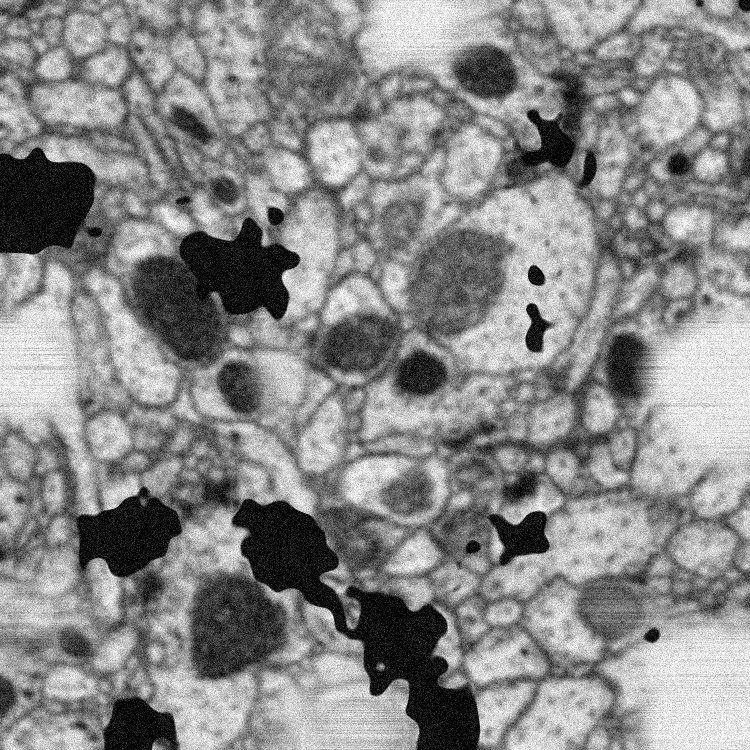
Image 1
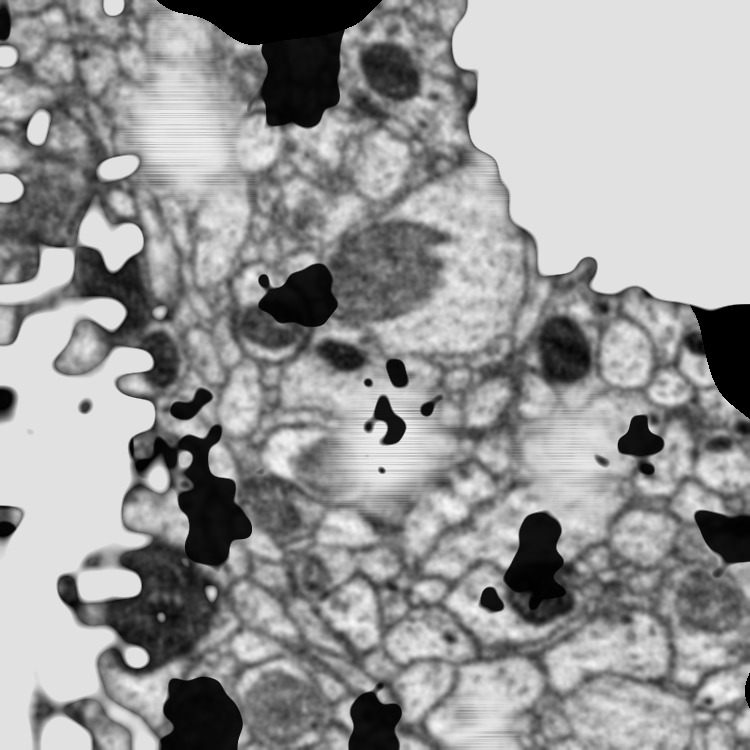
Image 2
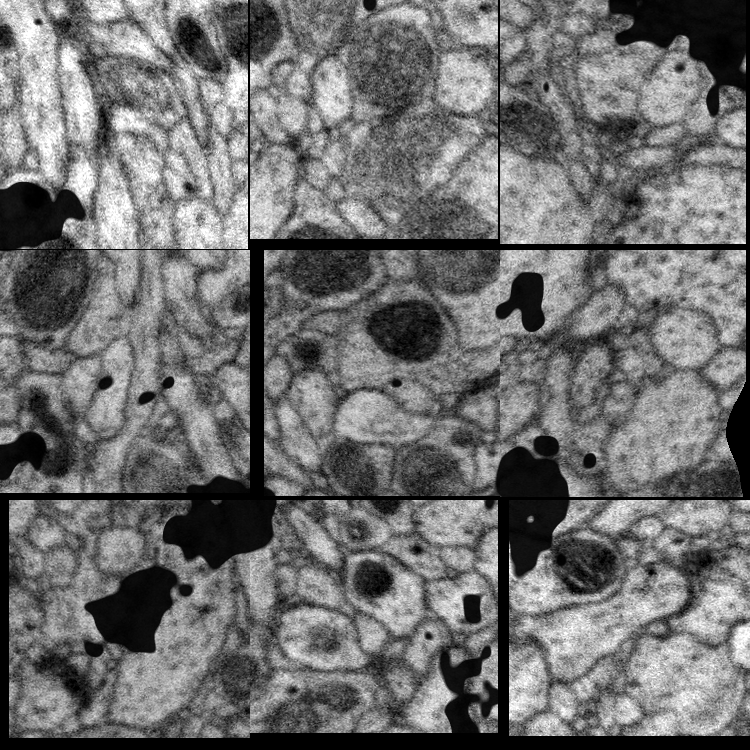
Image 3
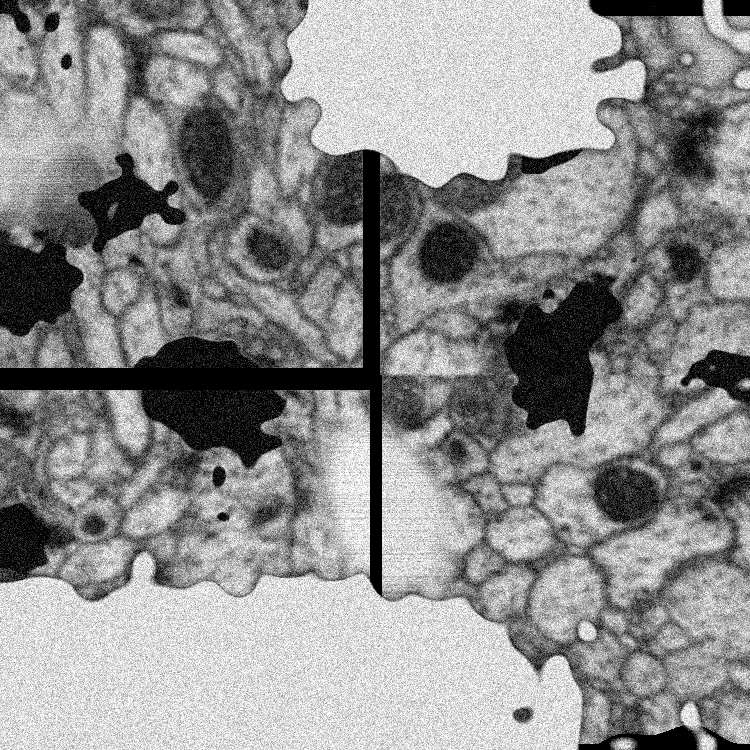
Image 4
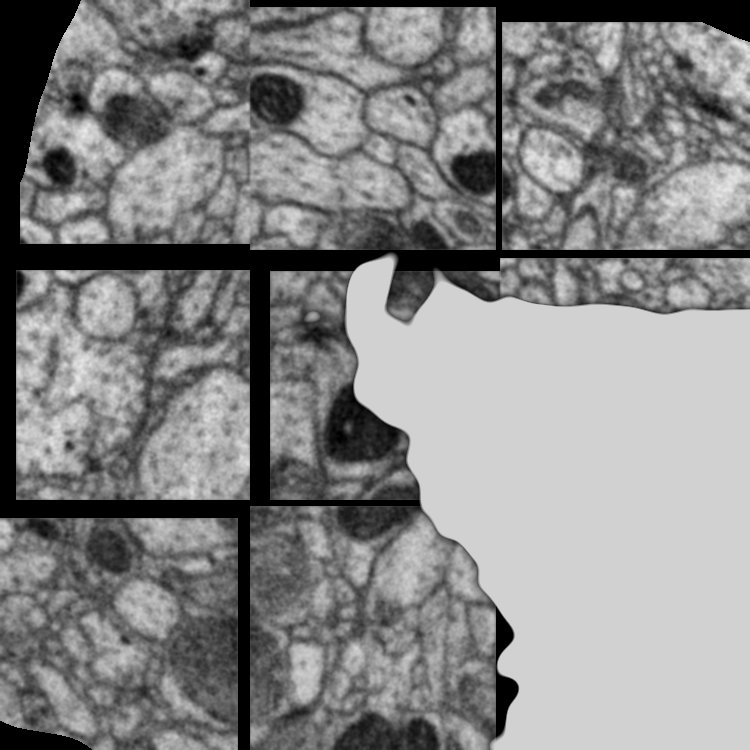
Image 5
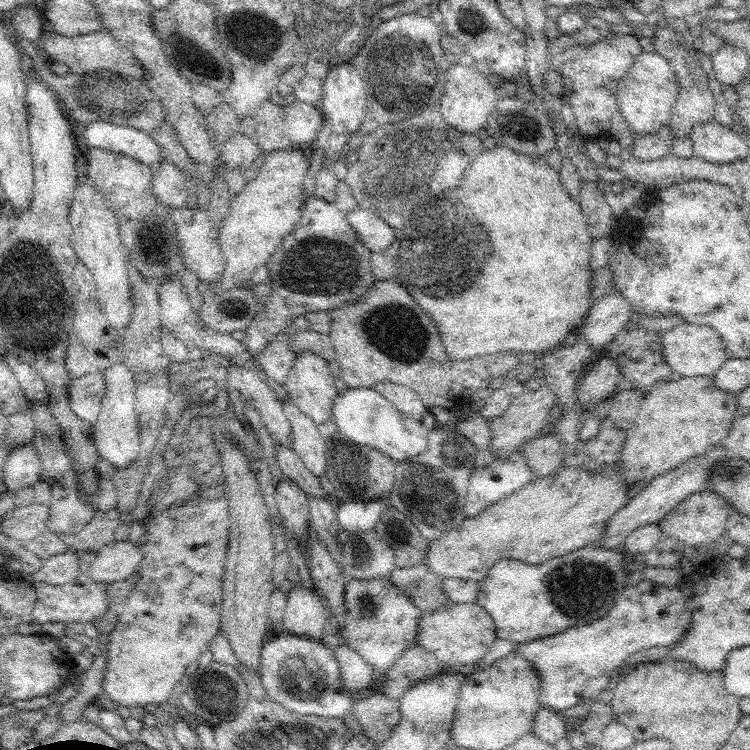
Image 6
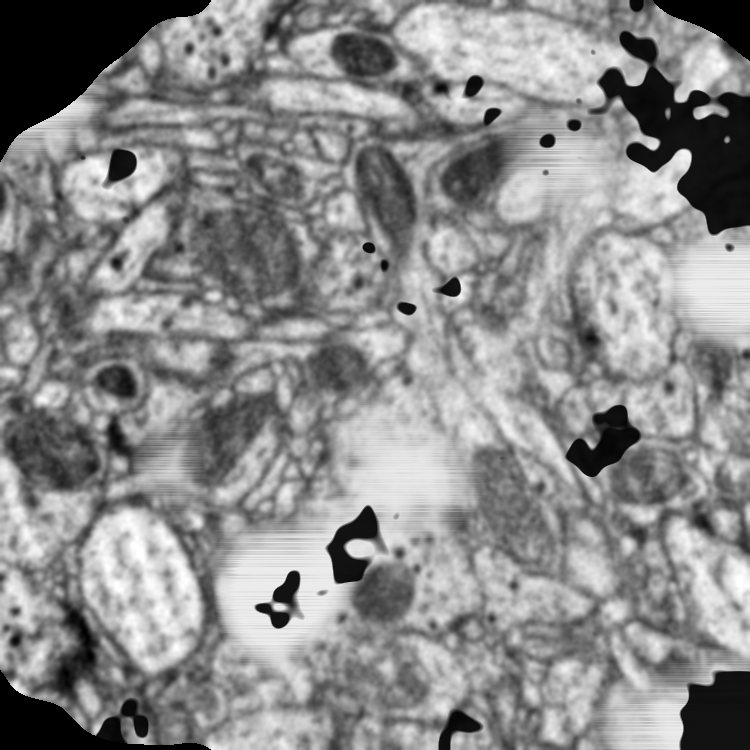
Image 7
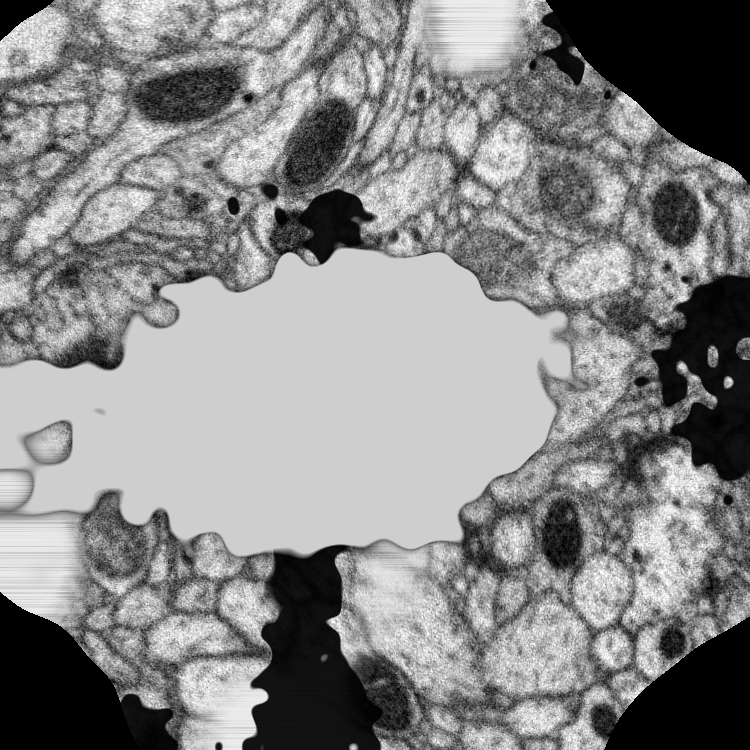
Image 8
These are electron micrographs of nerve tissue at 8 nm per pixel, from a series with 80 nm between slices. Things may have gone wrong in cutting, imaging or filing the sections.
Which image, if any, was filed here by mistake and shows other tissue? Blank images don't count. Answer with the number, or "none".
7

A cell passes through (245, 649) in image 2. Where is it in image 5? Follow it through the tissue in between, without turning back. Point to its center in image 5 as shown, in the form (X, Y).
(533, 202)

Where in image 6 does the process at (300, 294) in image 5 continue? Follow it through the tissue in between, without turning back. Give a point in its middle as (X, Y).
(525, 420)

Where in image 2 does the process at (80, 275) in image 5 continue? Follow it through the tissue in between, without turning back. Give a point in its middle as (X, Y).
(670, 389)

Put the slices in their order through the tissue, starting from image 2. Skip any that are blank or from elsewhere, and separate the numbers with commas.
2, 1, 8, 4, 6, 3, 5

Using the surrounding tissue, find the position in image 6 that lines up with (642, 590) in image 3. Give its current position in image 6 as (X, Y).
(634, 614)

